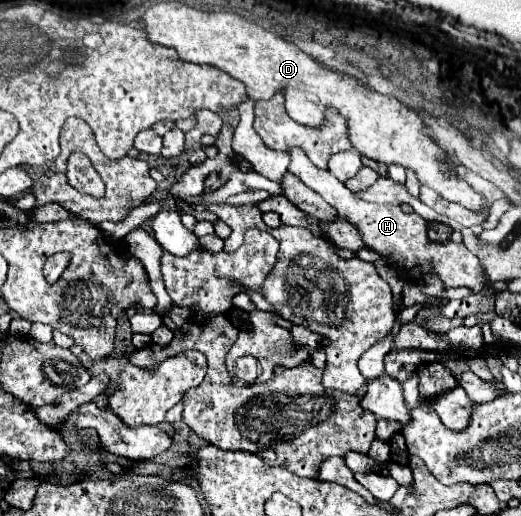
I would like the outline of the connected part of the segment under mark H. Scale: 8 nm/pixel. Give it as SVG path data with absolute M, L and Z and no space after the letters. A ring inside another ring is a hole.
M289 148L287 152L291 156L289 172L293 176L297 176L299 180L303 180L303 184L307 184L307 188L317 192L323 200L327 200L339 212L341 218L351 222L359 230L361 240L367 248L377 250L377 252L389 252L391 254L389 260L397 264L403 278L421 278L423 274L433 272L433 274L441 276L445 288L485 286L485 282L487 282L485 268L479 264L479 258L473 252L469 252L463 244L455 244L451 240L449 242L431 242L427 238L427 220L423 220L415 212L405 214L399 206L367 202L367 200L359 198L357 194L353 194L351 190L347 190L345 184L339 182L329 172L315 168L301 148Z

